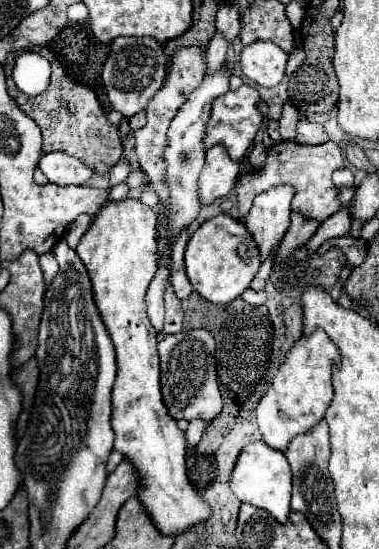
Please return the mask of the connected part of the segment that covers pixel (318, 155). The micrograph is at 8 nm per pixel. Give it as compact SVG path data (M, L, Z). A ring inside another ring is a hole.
M291 140L273 144L271 148L267 148L265 166L243 174L235 186L235 194L237 194L237 202L239 202L239 220L243 222L243 218L249 214L253 198L257 194L261 194L263 190L269 190L273 186L289 184L295 188L291 208L295 212L303 214L305 218L311 218L311 220L317 220L319 224L323 224L331 214L335 214L343 206L343 202L339 200L337 188L331 182L331 174L339 168L345 168L343 160L345 158L343 158L341 148L331 140L325 144L319 144L319 146L305 146L305 144L291 142Z

